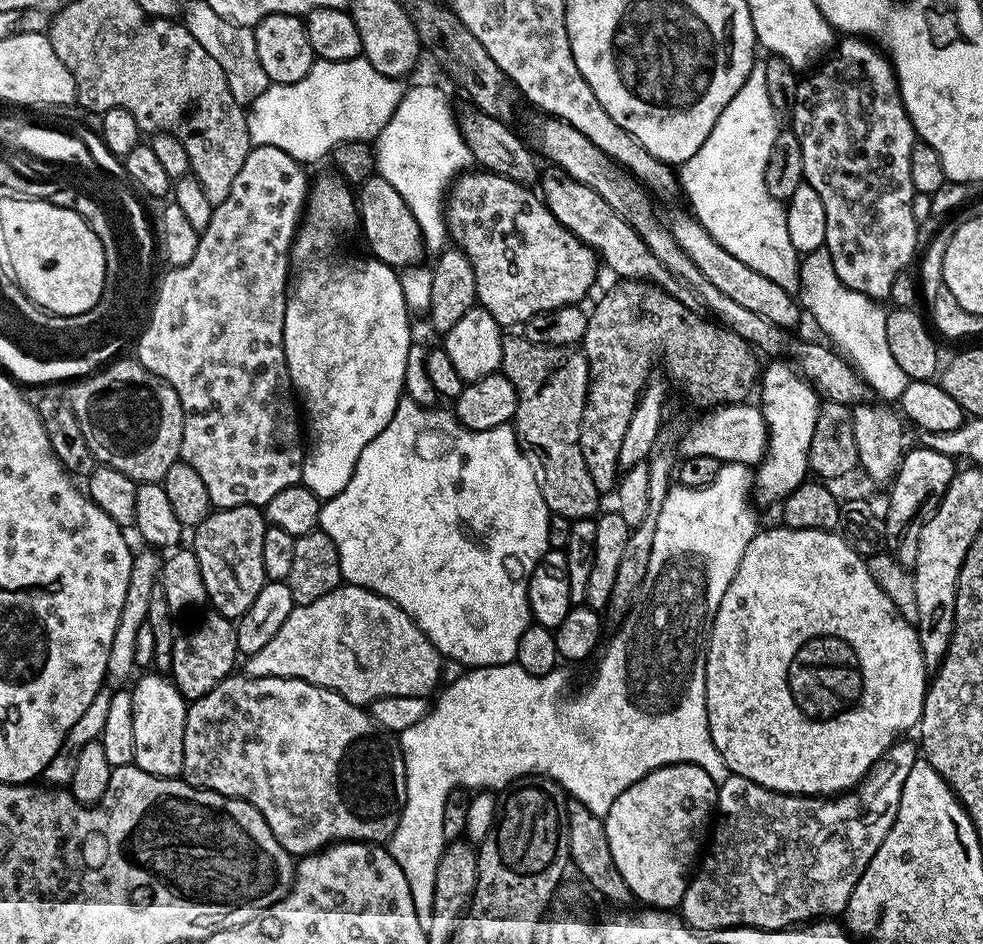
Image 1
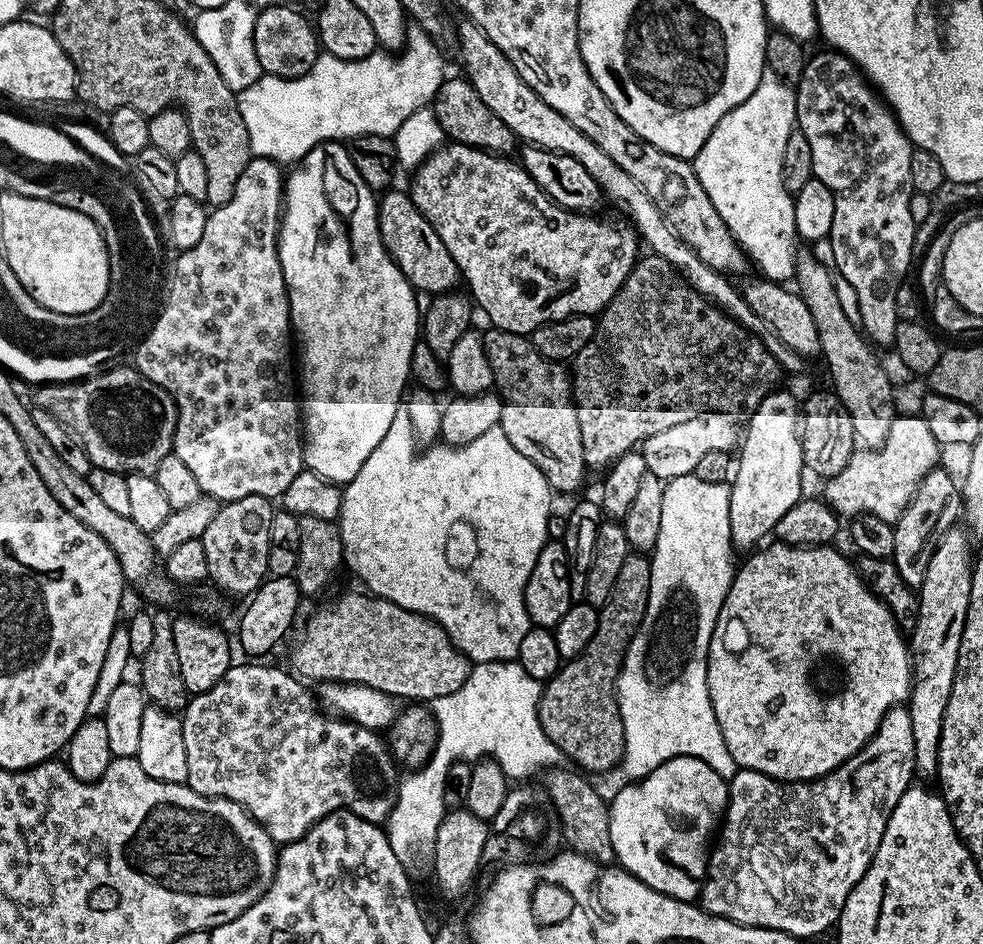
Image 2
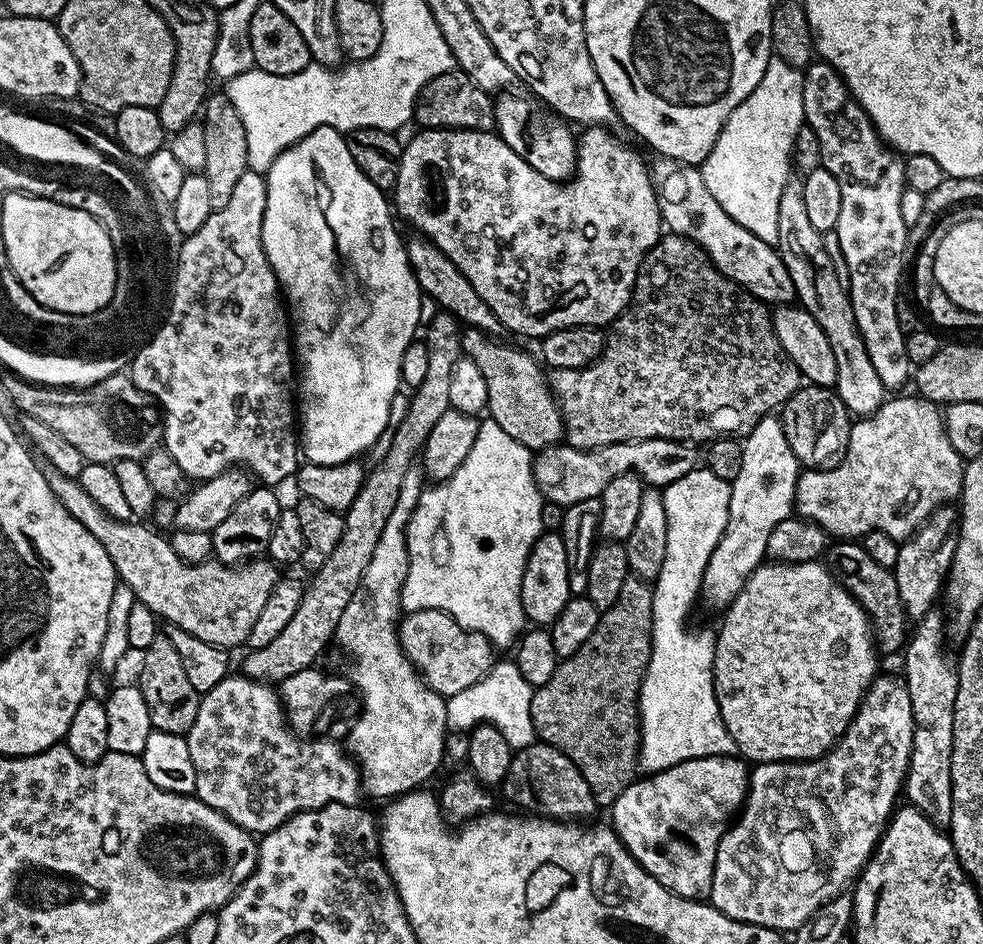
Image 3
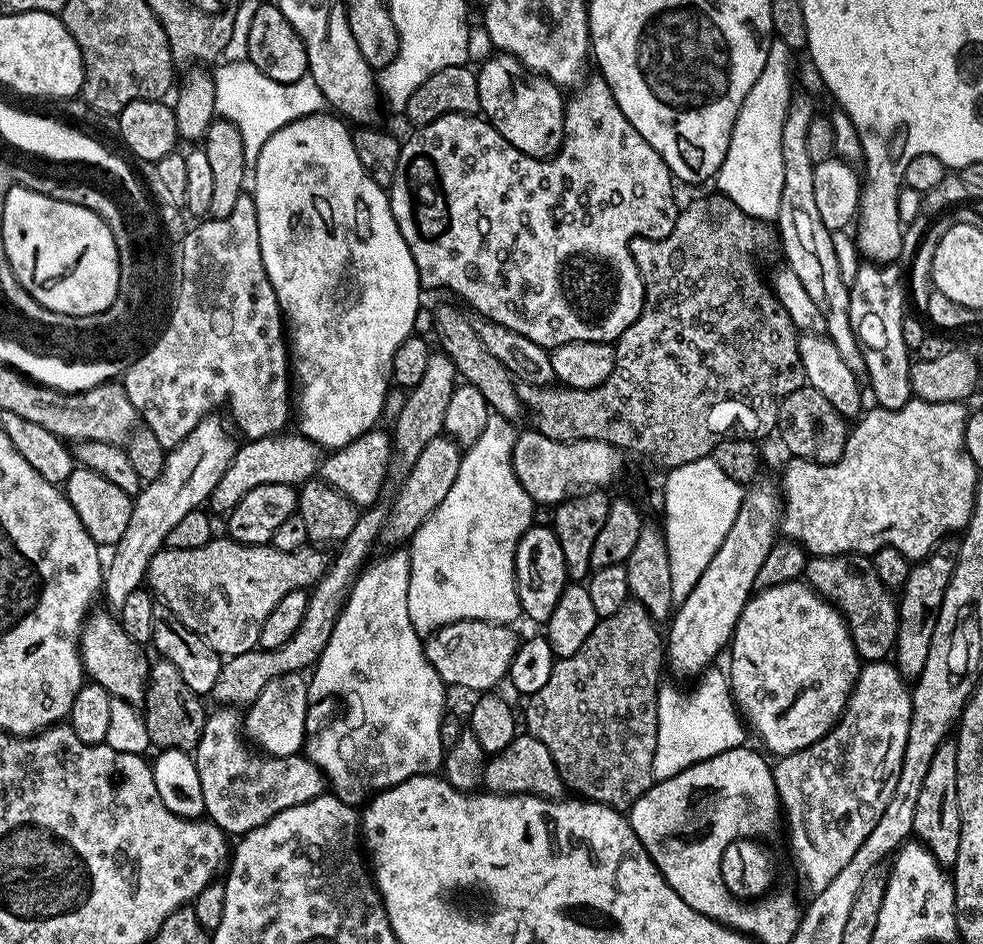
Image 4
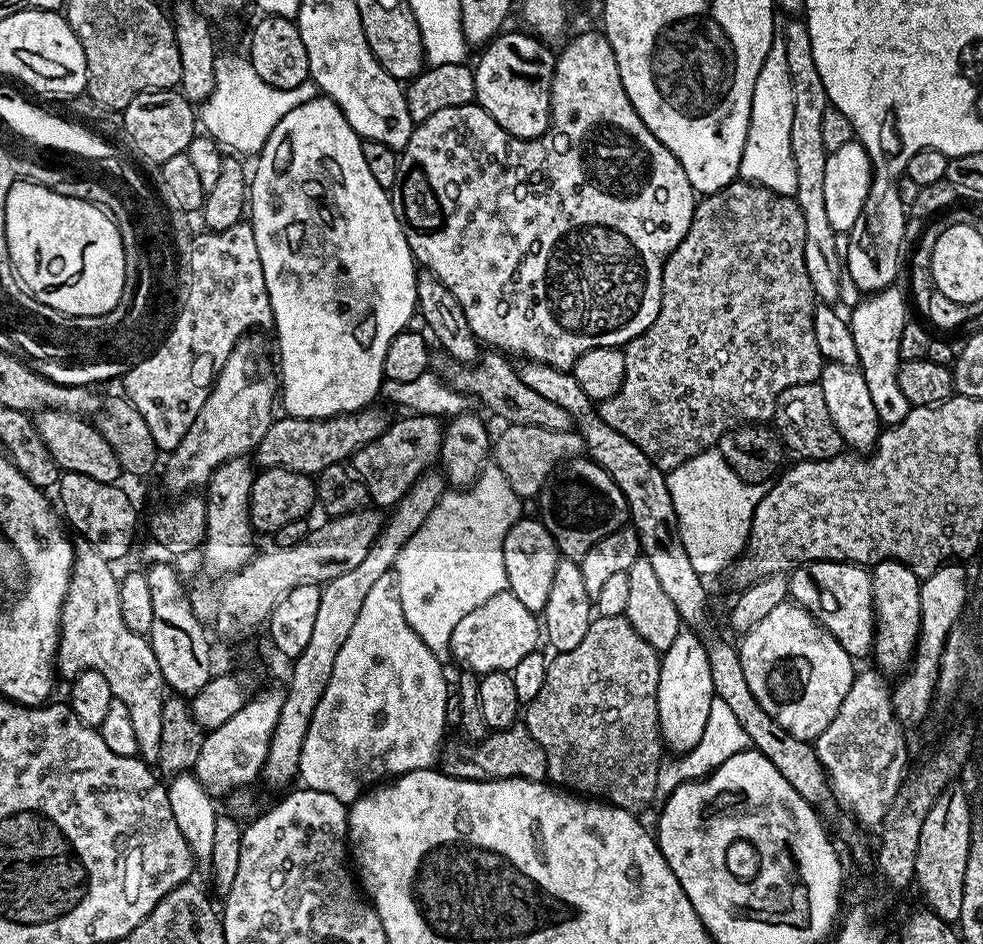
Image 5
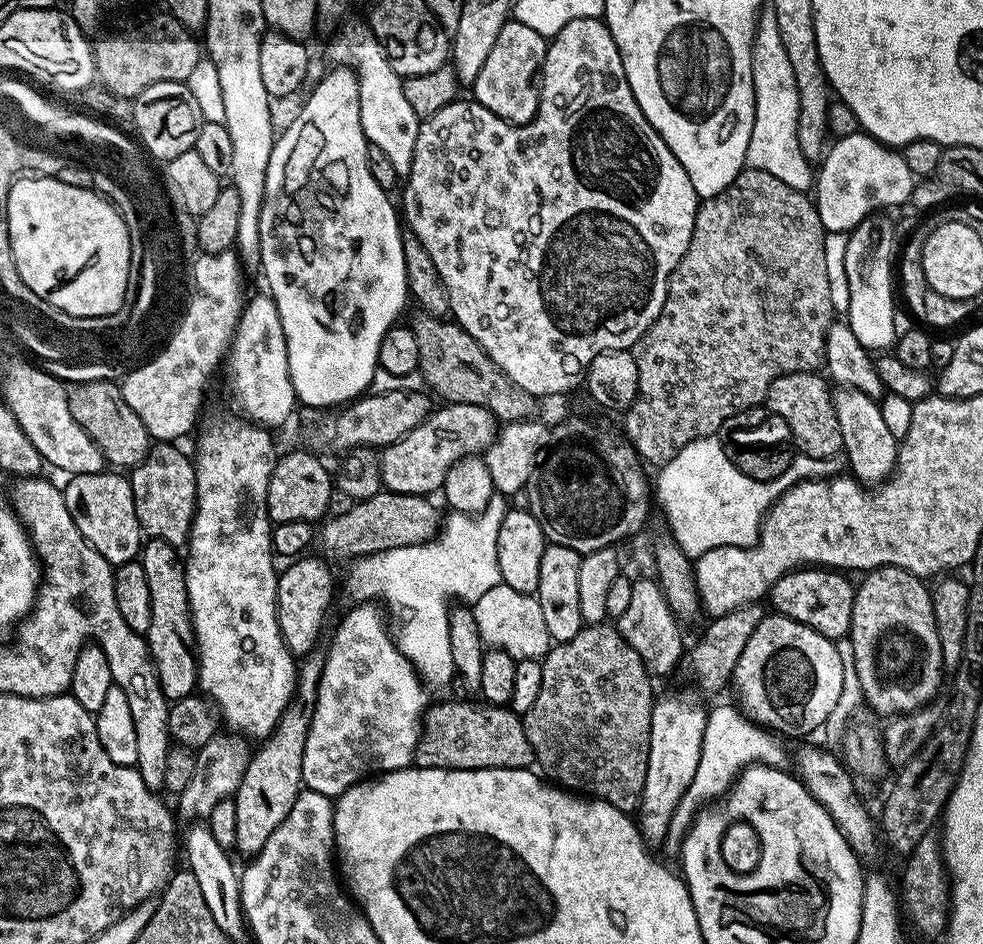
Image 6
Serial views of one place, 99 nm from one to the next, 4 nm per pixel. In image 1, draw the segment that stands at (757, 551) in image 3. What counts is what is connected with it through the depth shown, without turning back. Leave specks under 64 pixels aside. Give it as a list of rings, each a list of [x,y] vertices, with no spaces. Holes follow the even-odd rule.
[[[791,363],[769,364],[772,365],[765,372],[763,369],[758,380],[759,409],[768,427],[768,451],[754,472],[754,496],[764,504],[772,504],[776,499],[777,503],[790,495],[809,475],[810,438],[814,438],[814,422],[818,422],[818,410],[822,403],[817,389]]]

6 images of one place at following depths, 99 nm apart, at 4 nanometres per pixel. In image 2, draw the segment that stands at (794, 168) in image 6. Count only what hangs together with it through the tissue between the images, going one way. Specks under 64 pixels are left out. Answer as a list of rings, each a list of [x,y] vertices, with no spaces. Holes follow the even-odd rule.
[[[765,71],[760,85],[734,110],[730,110],[714,126],[710,138],[702,146],[702,150],[694,157],[694,167],[698,182],[702,182],[702,190],[714,202],[714,210],[722,218],[722,222],[730,230],[737,244],[761,268],[763,275],[773,282],[784,282],[795,273],[798,237],[794,222],[793,193],[786,190],[782,182],[782,154],[786,150],[786,138],[797,127],[796,93],[791,83],[779,79],[772,71]]]

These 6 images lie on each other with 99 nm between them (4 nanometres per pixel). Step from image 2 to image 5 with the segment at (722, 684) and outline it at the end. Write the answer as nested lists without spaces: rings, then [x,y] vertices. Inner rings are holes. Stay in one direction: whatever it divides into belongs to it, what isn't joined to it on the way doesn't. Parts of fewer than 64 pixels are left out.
[[[797,604],[774,606],[738,644],[742,671],[762,710],[794,738],[815,741],[830,726],[846,690],[850,690],[854,661],[809,612]]]

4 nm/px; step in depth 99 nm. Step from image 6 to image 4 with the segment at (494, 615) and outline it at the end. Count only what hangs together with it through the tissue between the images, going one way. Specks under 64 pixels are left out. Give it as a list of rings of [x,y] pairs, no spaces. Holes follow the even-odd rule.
[[[456,620],[444,628],[437,628],[427,637],[424,653],[445,685],[469,688],[472,694],[495,689],[507,677],[508,667],[516,653],[518,636],[504,622],[490,620]]]

